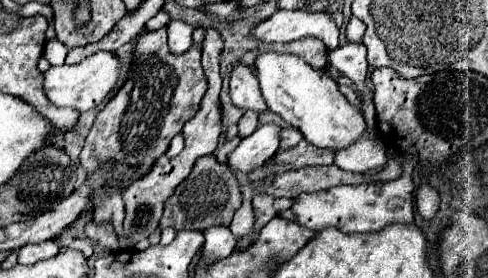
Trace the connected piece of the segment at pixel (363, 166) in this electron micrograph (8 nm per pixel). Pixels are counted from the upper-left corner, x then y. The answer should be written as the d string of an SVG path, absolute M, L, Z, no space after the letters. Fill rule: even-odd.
M361 102L361 108L363 108L365 122L367 122L367 132L353 146L339 150L335 154L335 164L347 172L365 174L373 168L385 168L387 166L387 154L385 154L383 142L375 136L373 102Z

